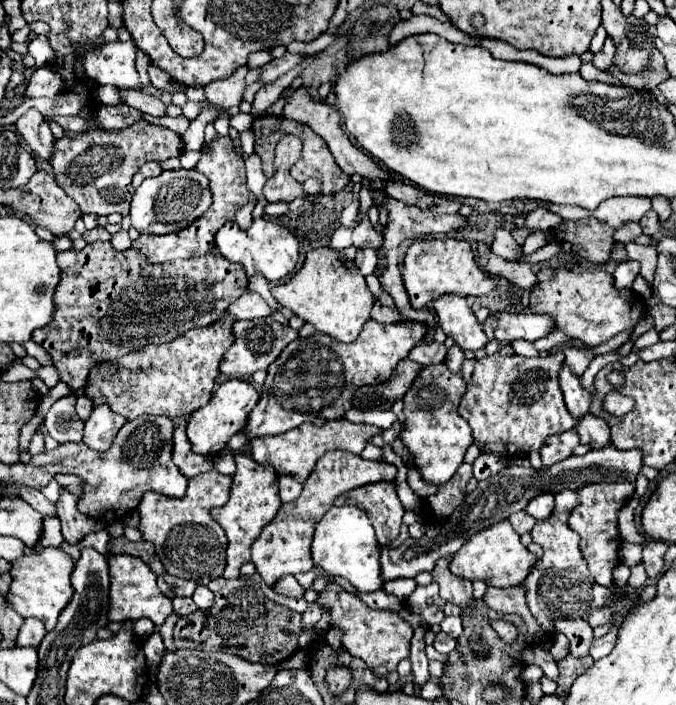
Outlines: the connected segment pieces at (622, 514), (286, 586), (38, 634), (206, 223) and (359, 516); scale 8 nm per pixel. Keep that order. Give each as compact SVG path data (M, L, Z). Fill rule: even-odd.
M629 499L627 505L623 507L623 511L619 511L619 535L623 537L623 541L627 543L637 543L643 545L645 537L639 533L635 521L633 521L633 511L637 507L639 499Z
M285 575L283 579L279 579L277 581L277 585L273 587L277 593L281 593L281 595L287 595L287 597L297 597L297 599L301 599L303 597L303 593L305 593L305 589L297 583L297 579L293 577L293 575Z
M25 619L23 627L19 629L19 635L17 635L17 645L19 647L39 647L39 643L43 641L43 635L45 635L45 627L39 619Z
M215 137L211 143L205 143L201 149L201 159L195 165L195 171L203 173L209 179L213 203L199 219L195 219L195 223L191 223L191 227L185 227L183 231L169 235L141 235L137 241L133 241L131 247L141 251L149 263L165 263L181 257L207 255L215 247L215 233L227 221L236 221L239 229L251 227L253 207L257 199L245 185L245 167L241 163L241 157L231 149L231 139Z
M353 505L331 507L323 519L315 525L315 537L311 545L311 555L315 565L319 565L329 575L345 577L357 591L377 591L383 587L379 569L379 543L367 513Z

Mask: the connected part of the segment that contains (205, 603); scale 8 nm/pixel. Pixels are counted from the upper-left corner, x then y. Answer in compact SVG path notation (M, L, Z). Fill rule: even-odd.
M197 587L195 593L193 593L193 601L195 601L195 605L197 605L199 609L207 609L207 607L213 605L215 597L211 595L211 589L209 589L209 587Z

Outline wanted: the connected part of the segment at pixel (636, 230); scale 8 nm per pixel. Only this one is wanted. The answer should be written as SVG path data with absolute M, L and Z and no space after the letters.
M627 223L623 229L619 229L619 233L615 233L617 241L633 241L642 234L642 229L637 223Z

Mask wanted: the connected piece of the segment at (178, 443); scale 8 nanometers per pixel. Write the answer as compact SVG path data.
M181 423L173 433L173 463L187 477L195 477L199 473L207 473L213 469L213 457L197 455L191 451L191 443L185 435L185 423Z

